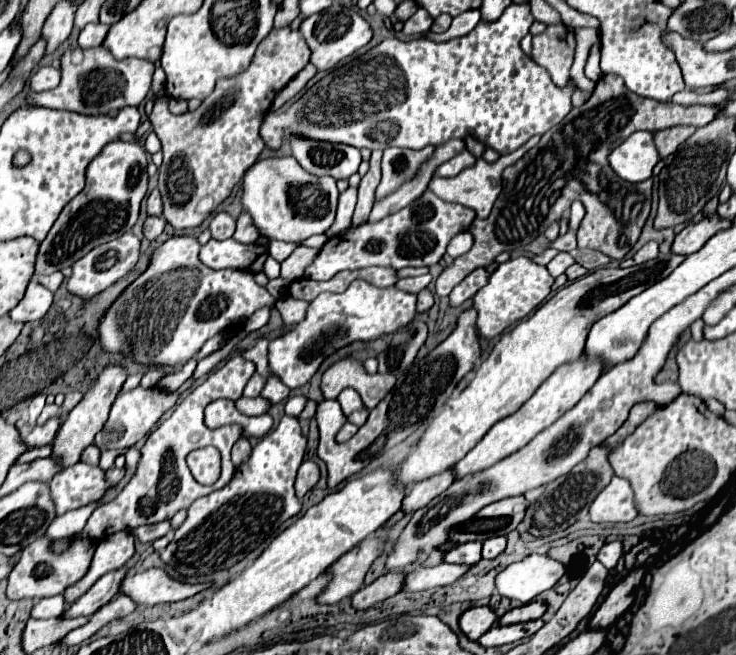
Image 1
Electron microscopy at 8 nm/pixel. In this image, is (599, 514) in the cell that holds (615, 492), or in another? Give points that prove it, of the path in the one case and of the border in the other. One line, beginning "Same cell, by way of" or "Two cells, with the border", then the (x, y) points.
Same cell, by way of (606, 504)

